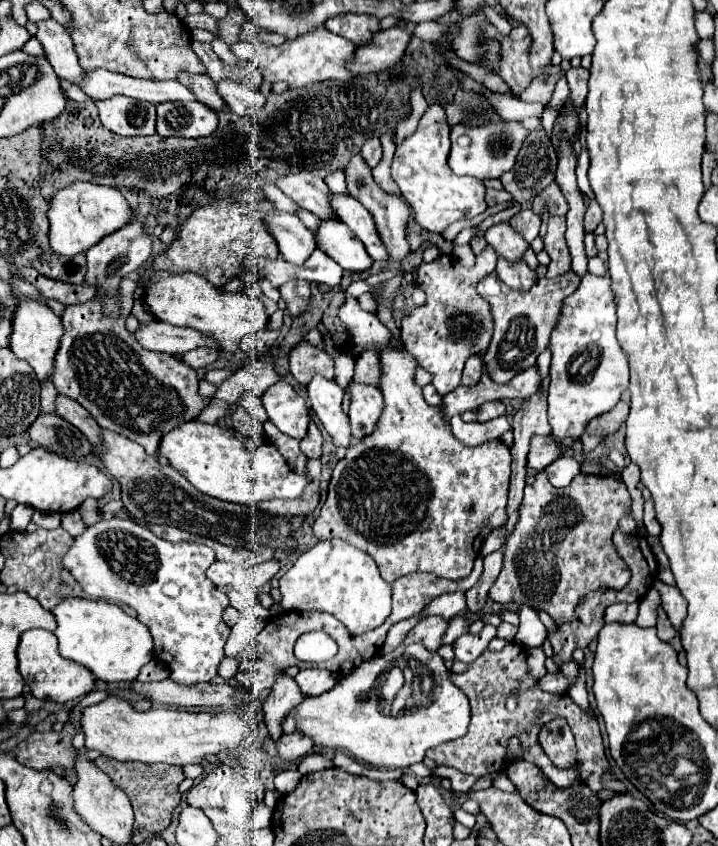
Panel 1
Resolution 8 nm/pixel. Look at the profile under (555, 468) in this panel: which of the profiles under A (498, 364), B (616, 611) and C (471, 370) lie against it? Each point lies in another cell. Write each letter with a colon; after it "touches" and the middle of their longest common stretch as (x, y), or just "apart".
A: apart
B: apart
C: apart

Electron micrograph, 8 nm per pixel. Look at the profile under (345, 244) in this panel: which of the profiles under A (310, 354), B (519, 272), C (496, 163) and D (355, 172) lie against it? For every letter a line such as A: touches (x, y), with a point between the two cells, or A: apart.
A: apart
B: apart
C: apart
D: apart

